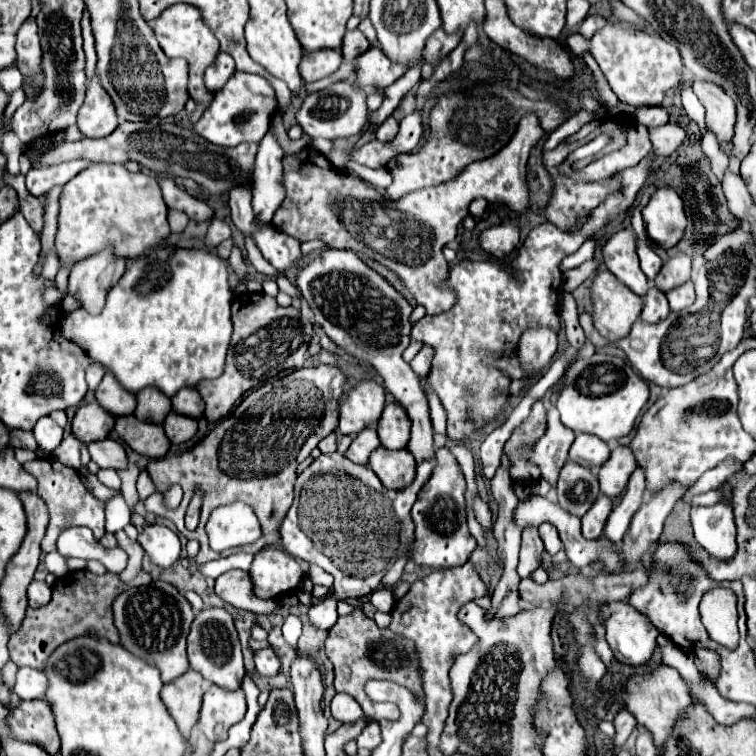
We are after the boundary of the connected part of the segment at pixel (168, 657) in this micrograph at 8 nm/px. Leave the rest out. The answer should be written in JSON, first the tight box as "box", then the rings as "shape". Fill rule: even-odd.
{"box":[112,581,194,683],"shape":[[[154,581],[150,585],[130,587],[114,599],[112,611],[114,625],[120,633],[120,643],[136,657],[158,667],[164,683],[184,675],[190,669],[186,659],[186,637],[194,621],[194,613],[188,599],[174,585]]]}

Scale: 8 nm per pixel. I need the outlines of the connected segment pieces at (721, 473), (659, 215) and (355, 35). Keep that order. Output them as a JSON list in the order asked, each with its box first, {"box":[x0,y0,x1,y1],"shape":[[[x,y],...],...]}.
[{"box":[682,461,742,505],"shape":[[[724,461],[724,465],[716,467],[716,469],[710,469],[708,473],[704,473],[700,477],[700,481],[696,481],[696,485],[692,489],[688,489],[682,497],[682,503],[690,505],[692,503],[692,497],[694,495],[700,495],[700,493],[708,493],[712,489],[718,489],[724,481],[728,481],[728,477],[732,477],[742,465],[732,465],[732,461]]]},{"box":[642,187,686,249],"shape":[[[660,187],[642,209],[648,237],[662,249],[672,249],[684,235],[686,215],[680,195],[672,187]]]},{"box":[342,31,370,61],"shape":[[[348,31],[344,37],[344,45],[342,45],[342,57],[344,61],[354,61],[356,57],[360,57],[366,49],[370,47],[366,35],[362,31]]]}]

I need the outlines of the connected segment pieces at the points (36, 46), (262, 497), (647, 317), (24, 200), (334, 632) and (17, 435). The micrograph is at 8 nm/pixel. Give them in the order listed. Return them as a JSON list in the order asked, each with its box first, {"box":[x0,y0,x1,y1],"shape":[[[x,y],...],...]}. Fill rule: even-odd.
[{"box":[16,17,42,95],"shape":[[[28,17],[24,21],[24,25],[18,31],[18,41],[16,41],[16,65],[22,71],[22,75],[26,77],[26,85],[24,91],[26,95],[36,95],[38,85],[42,81],[42,73],[40,73],[40,39],[36,33],[36,21],[32,17]],[[34,79],[34,85],[30,85],[30,81]]]},{"box":[144,365,344,563],"shape":[[[332,365],[302,367],[290,373],[282,383],[268,383],[260,389],[248,393],[232,415],[224,417],[198,445],[182,455],[162,457],[148,463],[148,473],[156,483],[156,493],[150,495],[144,505],[150,513],[170,519],[186,539],[196,539],[200,543],[200,553],[196,563],[208,563],[222,557],[208,545],[204,525],[218,505],[242,501],[250,505],[262,525],[262,539],[254,543],[252,549],[236,549],[256,555],[264,545],[276,545],[280,541],[278,525],[288,513],[294,501],[296,467],[316,449],[316,445],[330,435],[338,425],[338,397],[342,395],[344,375]],[[178,483],[184,489],[184,499],[178,509],[166,509],[162,503],[162,491]],[[196,491],[202,491],[202,517],[196,531],[184,527],[184,513],[188,501]]]},{"box":[640,287,670,323],"shape":[[[650,287],[644,297],[644,309],[640,313],[642,321],[648,321],[648,323],[662,321],[664,317],[668,317],[668,313],[670,313],[670,307],[668,307],[666,295],[660,289]]]},{"box":[4,173,44,235],"shape":[[[6,173],[4,181],[16,189],[18,199],[20,199],[20,211],[24,213],[24,217],[32,225],[32,229],[40,235],[42,229],[44,229],[44,205],[42,205],[42,201],[38,197],[34,197],[34,195],[28,193],[28,189],[24,185],[24,175],[10,177]]]},{"box":[324,607,424,721],"shape":[[[356,607],[352,613],[348,613],[344,617],[338,617],[336,625],[328,631],[324,651],[326,651],[326,657],[334,665],[334,687],[336,687],[336,691],[344,691],[344,693],[352,695],[362,705],[366,717],[372,721],[380,721],[380,719],[398,721],[400,711],[390,709],[390,705],[380,705],[380,703],[370,701],[364,693],[364,687],[362,687],[368,679],[394,681],[394,683],[410,689],[418,699],[424,699],[420,661],[418,661],[414,641],[410,641],[406,637],[398,637],[390,629],[382,631],[370,617],[364,615],[364,611],[360,607]]]},{"box":[12,431,38,451],"shape":[[[12,431],[12,447],[14,449],[30,449],[30,451],[36,451],[38,445],[36,445],[36,439],[30,431]]]}]

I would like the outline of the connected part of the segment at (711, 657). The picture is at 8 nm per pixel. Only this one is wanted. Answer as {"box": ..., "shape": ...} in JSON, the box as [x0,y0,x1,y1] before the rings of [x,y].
{"box":[694,651,718,679],"shape":[[[700,651],[694,657],[696,667],[700,669],[700,673],[708,673],[708,679],[716,677],[716,669],[718,669],[718,661],[716,661],[716,653],[712,651]]]}

